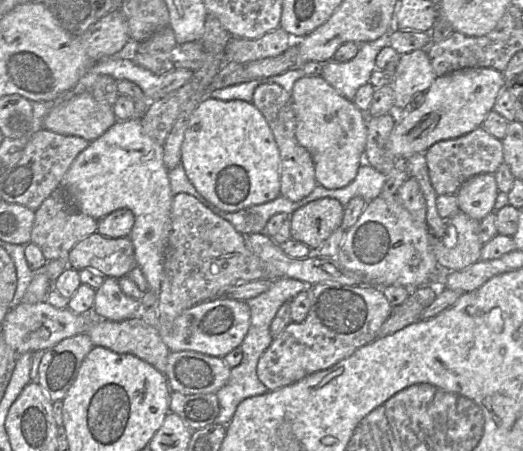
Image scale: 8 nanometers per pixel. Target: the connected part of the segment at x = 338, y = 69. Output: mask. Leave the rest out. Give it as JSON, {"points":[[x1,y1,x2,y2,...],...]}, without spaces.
{"points":[[389,34,359,45,358,53,347,62,330,60,323,63,321,76,343,97,353,101,358,89,370,83,372,72,377,69,376,57,385,46,389,45]]}

